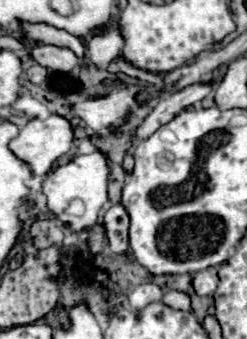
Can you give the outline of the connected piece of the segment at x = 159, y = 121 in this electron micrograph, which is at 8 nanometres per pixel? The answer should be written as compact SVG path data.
M191 84L177 92L163 94L159 98L157 106L151 110L151 114L137 126L137 130L133 134L135 142L147 140L153 132L157 132L163 124L167 124L175 114L193 106L195 102L201 102L209 94L209 90L211 90L211 84Z

